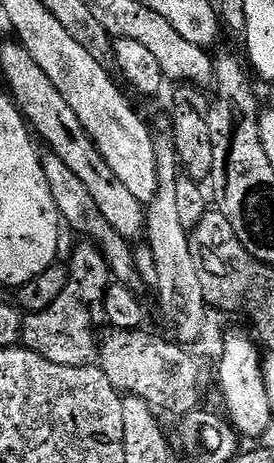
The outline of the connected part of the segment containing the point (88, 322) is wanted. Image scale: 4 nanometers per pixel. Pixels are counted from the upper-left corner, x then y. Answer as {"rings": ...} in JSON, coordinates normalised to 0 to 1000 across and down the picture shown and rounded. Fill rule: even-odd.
{"rings":[[[339,525],[299,527],[314,529],[285,529],[270,538],[270,557],[259,559],[255,572],[248,570],[241,618],[219,646],[204,646],[204,654],[190,654],[190,663],[175,663],[175,672],[106,678],[80,698],[77,743],[91,752],[113,754],[131,767],[234,793],[336,788],[358,780],[365,728],[354,717],[343,721],[343,674],[354,678],[369,670],[387,629],[409,613],[401,579],[372,549],[361,546],[358,531]]]}

